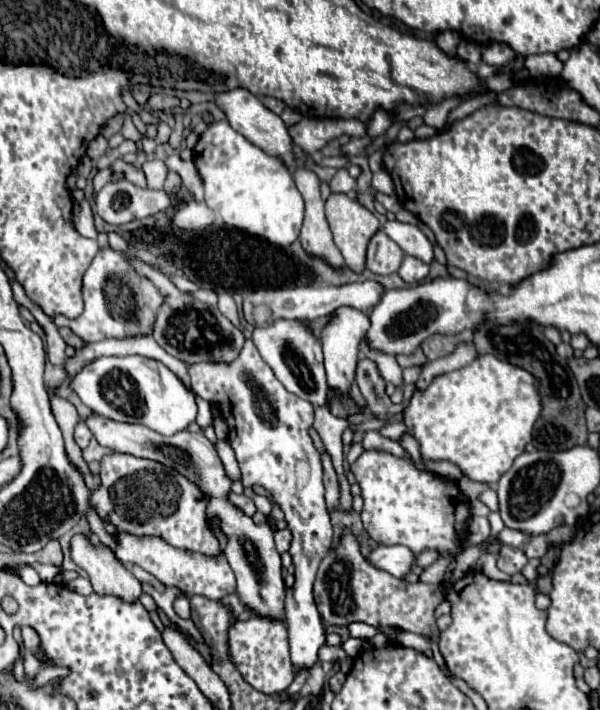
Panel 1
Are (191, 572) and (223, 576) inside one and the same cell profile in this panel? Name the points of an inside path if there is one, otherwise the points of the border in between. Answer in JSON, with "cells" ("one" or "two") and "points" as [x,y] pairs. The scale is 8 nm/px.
{"cells":"one","points":[[207,576]]}

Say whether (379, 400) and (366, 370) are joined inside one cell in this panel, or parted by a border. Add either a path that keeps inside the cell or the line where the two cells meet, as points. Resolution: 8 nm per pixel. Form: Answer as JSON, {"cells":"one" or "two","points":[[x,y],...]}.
{"cells":"one","points":[[378,383]]}

